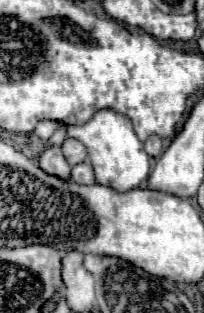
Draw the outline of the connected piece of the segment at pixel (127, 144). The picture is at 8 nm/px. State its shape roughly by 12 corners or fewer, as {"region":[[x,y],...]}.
{"region":[[100,109],[68,137],[86,145],[100,185],[148,179],[150,157],[126,115]]}

